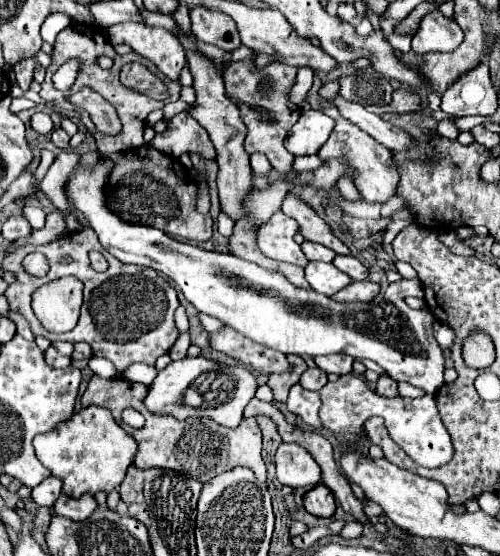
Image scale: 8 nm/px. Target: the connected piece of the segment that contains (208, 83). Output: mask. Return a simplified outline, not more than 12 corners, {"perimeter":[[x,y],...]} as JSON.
{"perimeter":[[187,53],[191,117],[217,149],[221,209],[235,221],[251,189],[239,107],[213,63]]}

